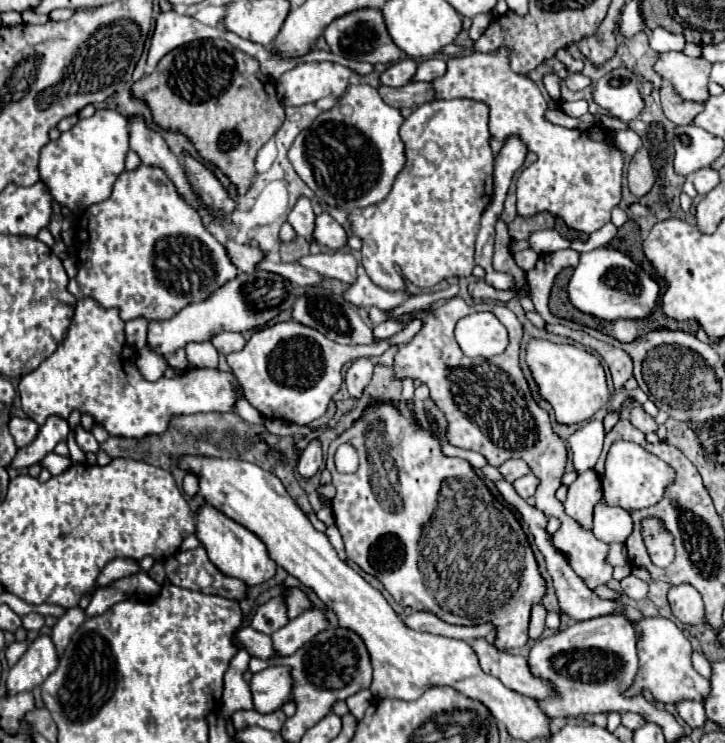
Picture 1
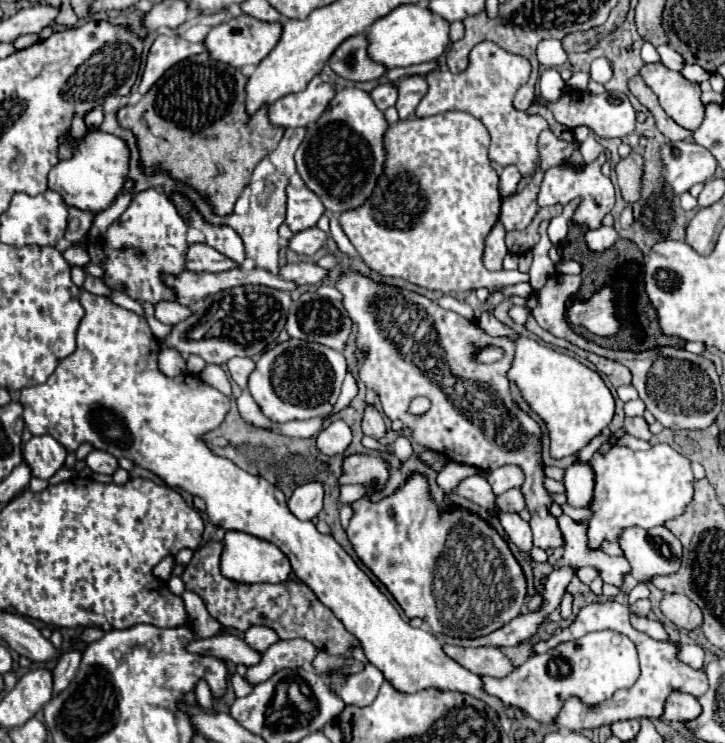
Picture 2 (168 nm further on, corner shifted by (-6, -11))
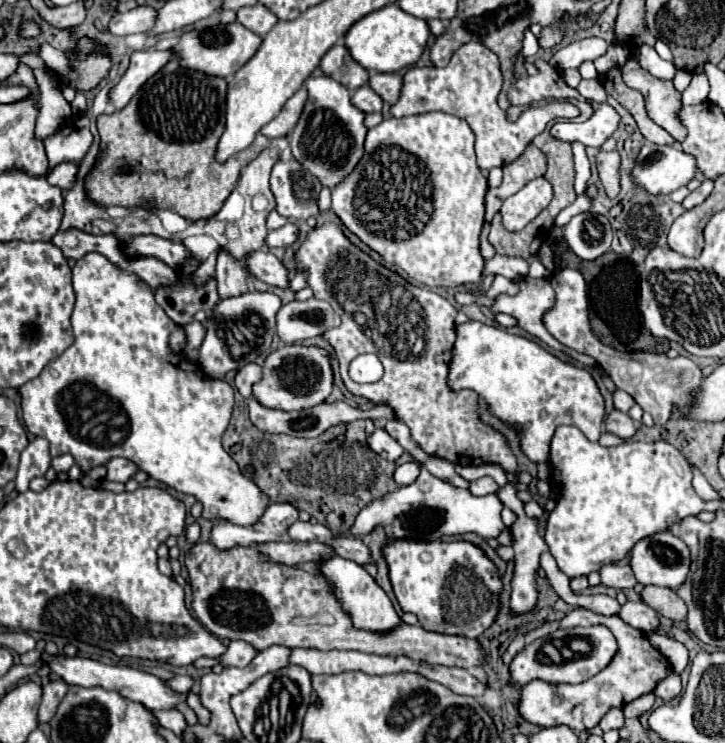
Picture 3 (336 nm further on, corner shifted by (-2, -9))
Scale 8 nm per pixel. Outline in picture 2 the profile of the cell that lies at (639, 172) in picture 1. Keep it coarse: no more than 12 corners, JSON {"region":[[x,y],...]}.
{"region":[[630,154],[614,166],[622,198],[640,198],[642,156]]}

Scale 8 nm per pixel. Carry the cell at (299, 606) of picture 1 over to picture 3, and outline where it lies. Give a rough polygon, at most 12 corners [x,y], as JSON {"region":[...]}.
{"region":[[196,542],[192,608],[218,638],[484,666],[474,638],[356,630],[322,576]]}

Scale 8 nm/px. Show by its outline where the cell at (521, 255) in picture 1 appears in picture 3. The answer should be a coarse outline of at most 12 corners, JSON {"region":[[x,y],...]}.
{"region":[[446,112],[386,118],[332,210],[430,288],[478,286],[488,180]]}

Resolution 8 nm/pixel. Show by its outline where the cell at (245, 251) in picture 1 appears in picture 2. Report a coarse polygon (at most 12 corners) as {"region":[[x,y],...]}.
{"region":[[190,244],[186,268],[192,272],[224,272],[236,262],[208,244]]}

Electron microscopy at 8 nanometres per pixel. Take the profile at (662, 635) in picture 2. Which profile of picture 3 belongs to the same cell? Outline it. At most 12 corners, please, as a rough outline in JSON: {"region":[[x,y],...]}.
{"region":[[658,632],[648,640],[682,674],[688,666],[688,648]]}

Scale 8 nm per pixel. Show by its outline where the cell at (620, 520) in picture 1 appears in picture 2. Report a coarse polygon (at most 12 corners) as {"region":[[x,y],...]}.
{"region":[[632,526],[618,542],[638,582],[680,568],[682,544],[666,526]]}

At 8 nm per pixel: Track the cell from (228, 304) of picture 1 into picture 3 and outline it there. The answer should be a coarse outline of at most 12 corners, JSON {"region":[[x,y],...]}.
{"region":[[274,292],[218,300],[200,368],[222,378],[270,348]]}

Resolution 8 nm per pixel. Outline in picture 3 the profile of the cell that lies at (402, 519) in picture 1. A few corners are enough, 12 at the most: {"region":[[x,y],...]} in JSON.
{"region":[[388,540],[396,600],[426,630],[478,638],[502,578],[466,540]]}

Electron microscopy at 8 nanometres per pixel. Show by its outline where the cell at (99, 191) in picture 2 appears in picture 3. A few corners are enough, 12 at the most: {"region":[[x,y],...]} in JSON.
{"region":[[62,162],[50,168],[46,180],[60,190],[76,182],[78,162]]}

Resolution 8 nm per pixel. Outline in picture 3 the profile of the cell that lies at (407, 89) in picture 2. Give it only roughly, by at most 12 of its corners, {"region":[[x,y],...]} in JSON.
{"region":[[372,72],[368,82],[390,106],[402,92],[400,74]]}

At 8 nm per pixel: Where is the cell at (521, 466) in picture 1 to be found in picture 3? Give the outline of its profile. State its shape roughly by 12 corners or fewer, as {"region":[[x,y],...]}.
{"region":[[490,476],[474,480],[470,492],[484,496],[498,492],[496,480]]}

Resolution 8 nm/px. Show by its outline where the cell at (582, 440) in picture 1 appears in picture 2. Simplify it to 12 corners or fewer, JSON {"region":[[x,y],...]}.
{"region":[[588,462],[564,472],[566,504],[586,508],[594,492]]}

